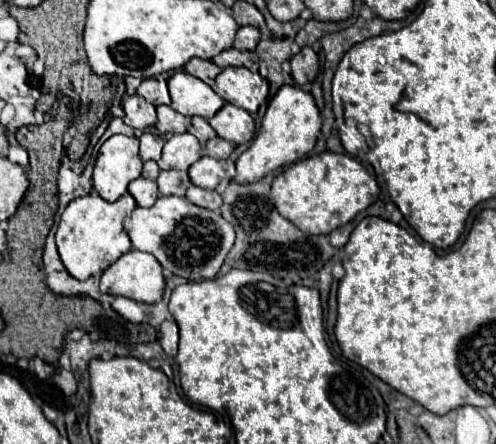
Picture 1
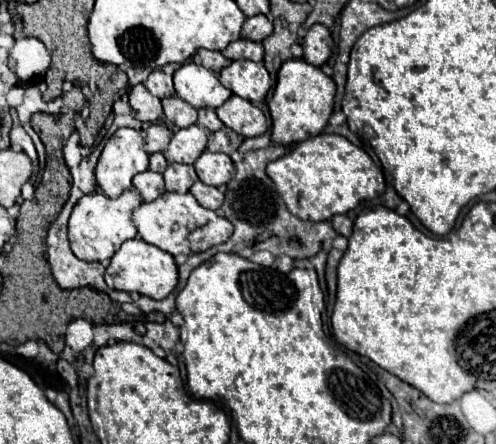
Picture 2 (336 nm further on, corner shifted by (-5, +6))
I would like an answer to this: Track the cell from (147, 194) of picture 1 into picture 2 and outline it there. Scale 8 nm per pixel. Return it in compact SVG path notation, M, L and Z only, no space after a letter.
M146 170L134 176L134 188L140 192L144 202L152 202L160 194L164 194L164 178L158 172Z

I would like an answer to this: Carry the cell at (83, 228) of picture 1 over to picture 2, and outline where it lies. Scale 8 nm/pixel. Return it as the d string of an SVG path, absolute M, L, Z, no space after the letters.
M134 188L126 190L118 198L108 198L102 192L92 192L80 198L68 222L68 238L70 238L70 248L74 256L86 262L108 264L108 260L122 246L122 242L136 236L136 226L132 222L132 210L138 208L140 204L142 204L142 198Z

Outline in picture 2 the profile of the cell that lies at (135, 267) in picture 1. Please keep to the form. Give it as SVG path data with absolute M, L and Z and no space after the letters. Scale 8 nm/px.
M132 238L132 240L126 240L120 250L112 256L112 262L110 266L106 268L106 284L114 290L124 290L124 292L138 292L142 296L148 296L148 298L154 298L154 300L162 300L166 298L178 284L178 266L174 262L174 258L144 242L142 238Z

